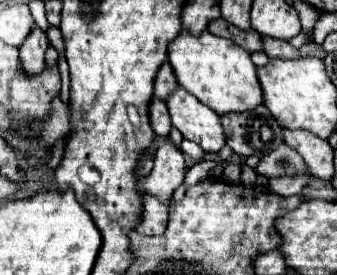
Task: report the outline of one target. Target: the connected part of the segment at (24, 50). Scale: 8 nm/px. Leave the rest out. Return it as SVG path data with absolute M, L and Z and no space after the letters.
M39 27L33 29L31 37L23 43L19 49L19 63L21 63L21 73L27 75L37 75L39 71L45 71L45 51L47 51L47 37Z

